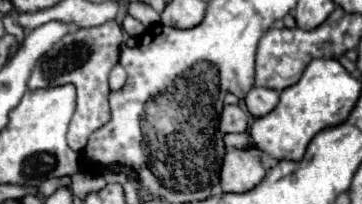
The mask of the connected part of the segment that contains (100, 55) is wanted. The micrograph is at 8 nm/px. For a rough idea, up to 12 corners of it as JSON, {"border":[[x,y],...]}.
{"border":[[122,26],[64,36],[38,60],[28,90],[76,86],[68,146],[84,150],[110,120],[108,74]]}

